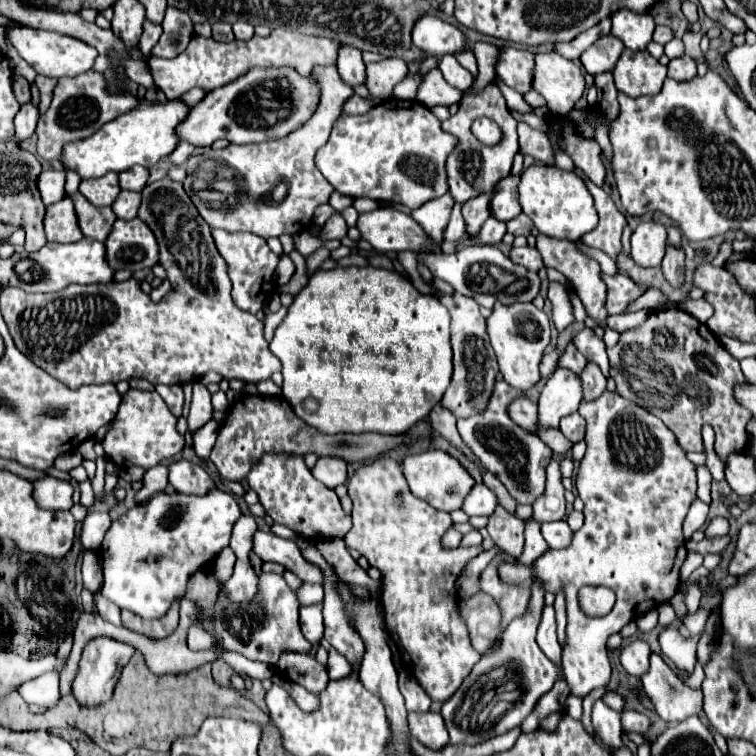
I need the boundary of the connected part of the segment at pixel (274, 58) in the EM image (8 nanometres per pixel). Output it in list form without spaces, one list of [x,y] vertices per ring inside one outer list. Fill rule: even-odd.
[[[272,30],[268,38],[254,36],[250,40],[232,40],[232,42],[218,42],[214,38],[194,36],[188,44],[188,48],[172,58],[150,58],[148,66],[154,76],[154,84],[170,98],[178,98],[180,94],[188,92],[190,88],[202,88],[204,92],[210,92],[214,88],[226,86],[234,82],[238,76],[244,76],[250,68],[294,68],[300,76],[316,78],[314,68],[318,66],[336,66],[336,52],[342,48],[342,42],[318,38],[318,36],[306,36],[292,30]]]

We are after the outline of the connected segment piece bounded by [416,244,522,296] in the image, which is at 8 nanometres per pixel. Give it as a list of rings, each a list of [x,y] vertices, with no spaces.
[[[474,244],[474,246],[466,246],[460,248],[454,254],[444,254],[444,252],[422,252],[416,254],[418,262],[424,264],[432,274],[436,274],[436,278],[446,280],[448,284],[454,286],[456,292],[468,296],[468,286],[466,286],[466,272],[472,264],[476,262],[484,262],[484,264],[496,264],[500,266],[504,272],[510,274],[522,274],[522,268],[518,264],[514,264],[508,256],[504,256],[496,246],[484,246],[484,244]]]

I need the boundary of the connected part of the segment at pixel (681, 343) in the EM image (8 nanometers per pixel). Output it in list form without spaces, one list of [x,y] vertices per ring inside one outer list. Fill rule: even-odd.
[[[678,308],[652,312],[646,324],[626,330],[620,342],[608,348],[608,358],[616,392],[660,416],[686,452],[704,452],[700,434],[704,424],[710,424],[716,432],[714,450],[722,462],[728,460],[730,452],[746,450],[746,424],[752,414],[732,398],[734,384],[744,380],[740,362],[728,354],[706,324]]]

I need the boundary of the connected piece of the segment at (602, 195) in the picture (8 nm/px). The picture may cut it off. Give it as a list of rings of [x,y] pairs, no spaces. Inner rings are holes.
[[[574,168],[574,172],[586,182],[590,194],[594,196],[594,202],[596,202],[596,210],[600,214],[600,222],[598,226],[584,234],[582,236],[582,242],[590,248],[598,248],[602,252],[606,252],[614,262],[618,260],[618,254],[622,252],[622,242],[620,242],[620,236],[622,236],[622,230],[624,226],[628,224],[626,222],[626,214],[620,212],[616,208],[616,204],[612,202],[610,194],[606,190],[602,190],[600,186],[592,184],[588,180],[588,176],[584,176],[584,172],[580,172],[580,168]]]

